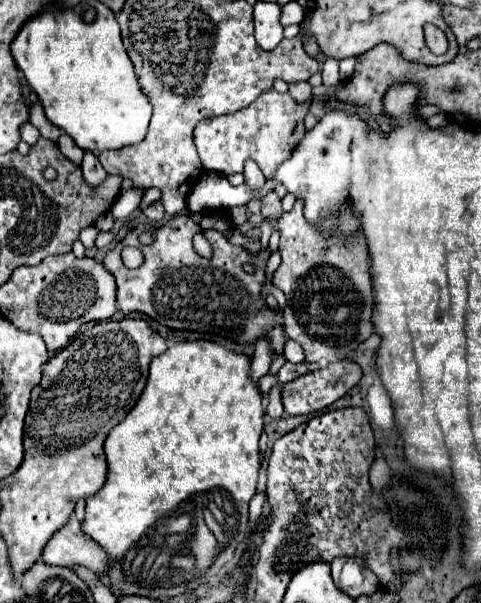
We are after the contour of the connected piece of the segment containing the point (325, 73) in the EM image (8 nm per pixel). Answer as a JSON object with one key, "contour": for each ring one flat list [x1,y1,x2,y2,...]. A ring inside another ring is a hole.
{"contour":[[326,59,326,63,322,65,322,85,326,85,326,87,336,87,338,83,340,83,338,61,336,61,336,59]]}

